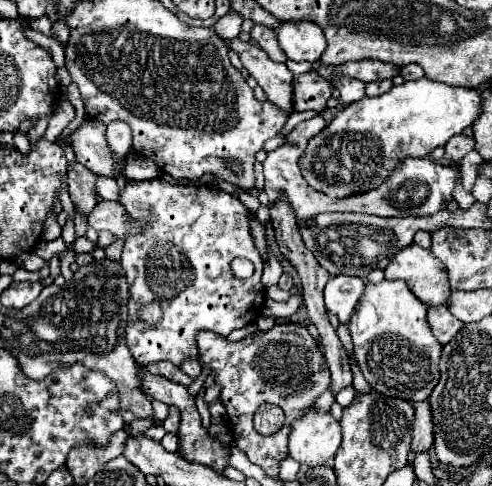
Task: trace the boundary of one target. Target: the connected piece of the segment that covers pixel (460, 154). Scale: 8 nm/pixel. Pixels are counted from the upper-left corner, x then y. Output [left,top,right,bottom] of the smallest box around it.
[446,136,474,162]

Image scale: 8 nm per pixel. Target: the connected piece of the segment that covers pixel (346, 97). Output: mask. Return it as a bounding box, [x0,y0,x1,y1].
[334,78,366,104]

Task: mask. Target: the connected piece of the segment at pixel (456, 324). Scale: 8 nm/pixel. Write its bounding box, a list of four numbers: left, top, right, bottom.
[428,306,462,344]

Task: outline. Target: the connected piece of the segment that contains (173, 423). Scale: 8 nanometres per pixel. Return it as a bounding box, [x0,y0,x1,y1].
[162,406,180,434]

